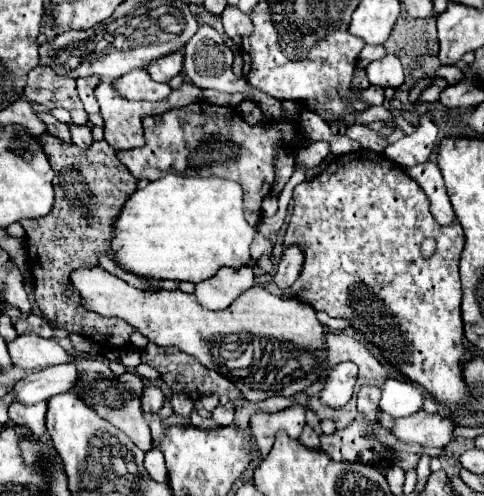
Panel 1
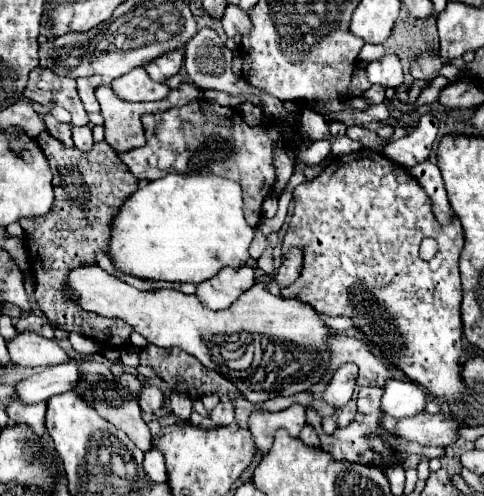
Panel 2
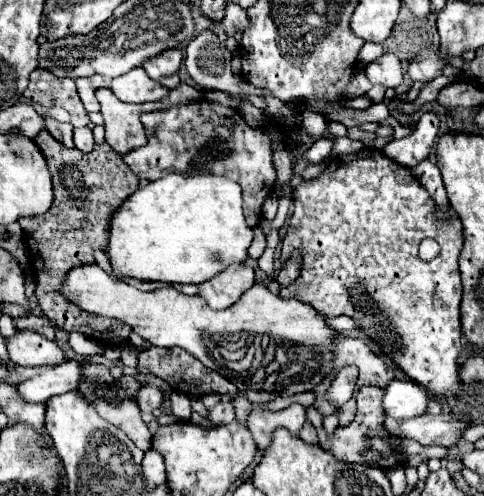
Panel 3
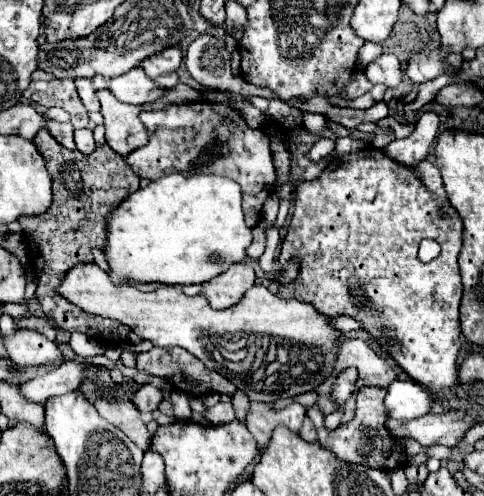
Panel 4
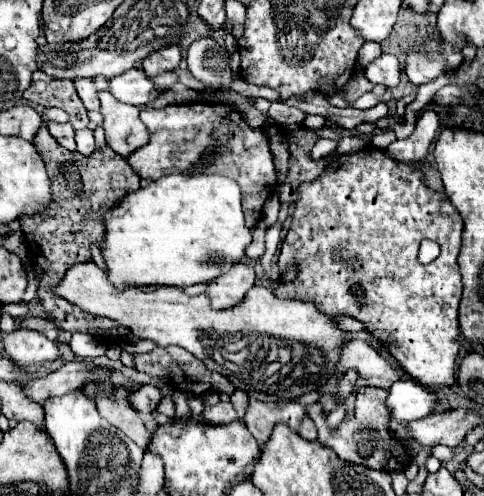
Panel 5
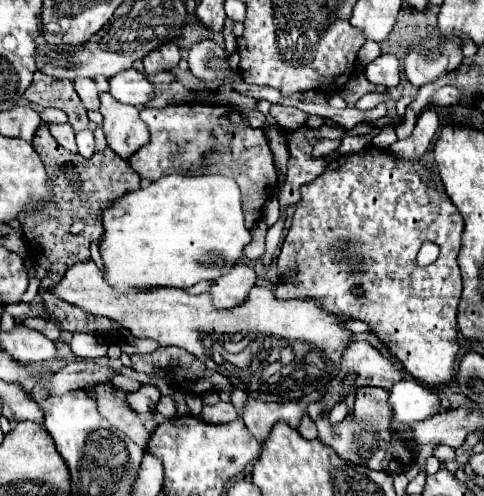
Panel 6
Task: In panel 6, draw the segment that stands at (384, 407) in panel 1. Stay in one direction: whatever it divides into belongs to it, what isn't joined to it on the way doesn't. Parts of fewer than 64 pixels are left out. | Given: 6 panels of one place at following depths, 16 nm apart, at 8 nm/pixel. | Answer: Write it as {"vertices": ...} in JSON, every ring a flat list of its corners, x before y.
{"vertices":[[402,380,400,384,394,384,388,402,394,410,394,420,408,426,440,412,438,392,418,380]]}

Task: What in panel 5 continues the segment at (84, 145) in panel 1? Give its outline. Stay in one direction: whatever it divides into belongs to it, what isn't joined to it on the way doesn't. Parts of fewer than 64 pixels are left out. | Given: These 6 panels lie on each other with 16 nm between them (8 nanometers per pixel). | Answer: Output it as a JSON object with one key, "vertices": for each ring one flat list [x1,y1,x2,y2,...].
{"vertices":[[80,130,76,132,76,144,78,144,78,152,82,156,90,156,94,152,94,136,92,136,92,130]]}

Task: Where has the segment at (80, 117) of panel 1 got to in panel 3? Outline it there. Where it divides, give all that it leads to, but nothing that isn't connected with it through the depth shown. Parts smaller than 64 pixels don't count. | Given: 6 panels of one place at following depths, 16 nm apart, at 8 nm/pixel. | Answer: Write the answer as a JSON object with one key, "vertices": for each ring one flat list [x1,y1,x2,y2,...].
{"vertices":[[36,68,30,76,24,98,42,106,62,106,70,112,74,128,84,128,90,122,84,104,80,104,80,96,72,78,56,78,50,72]]}

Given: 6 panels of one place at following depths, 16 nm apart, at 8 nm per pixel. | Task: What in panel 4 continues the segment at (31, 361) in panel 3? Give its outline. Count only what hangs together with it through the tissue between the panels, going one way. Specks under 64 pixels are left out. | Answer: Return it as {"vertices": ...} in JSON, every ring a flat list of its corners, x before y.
{"vertices":[[16,330,10,336,2,336,10,360,18,366,42,366,62,362,58,344,32,330]]}

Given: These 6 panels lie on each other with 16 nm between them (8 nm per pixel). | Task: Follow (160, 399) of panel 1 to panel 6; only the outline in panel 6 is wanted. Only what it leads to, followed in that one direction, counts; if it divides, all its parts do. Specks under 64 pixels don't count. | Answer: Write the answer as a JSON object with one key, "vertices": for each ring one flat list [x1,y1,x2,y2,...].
{"vertices":[[142,384,138,392,134,394,128,394,126,400,128,400,128,406,138,412,138,414,146,414,146,412,152,412,154,404,160,400,160,390,152,384]]}

